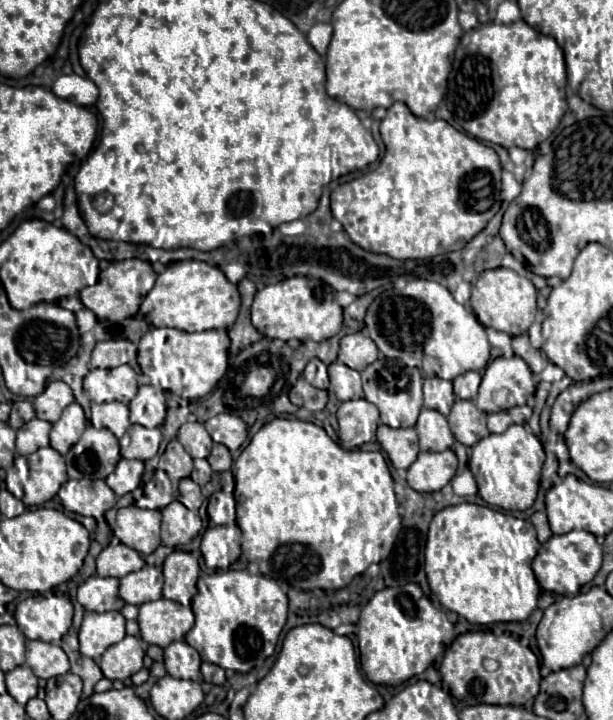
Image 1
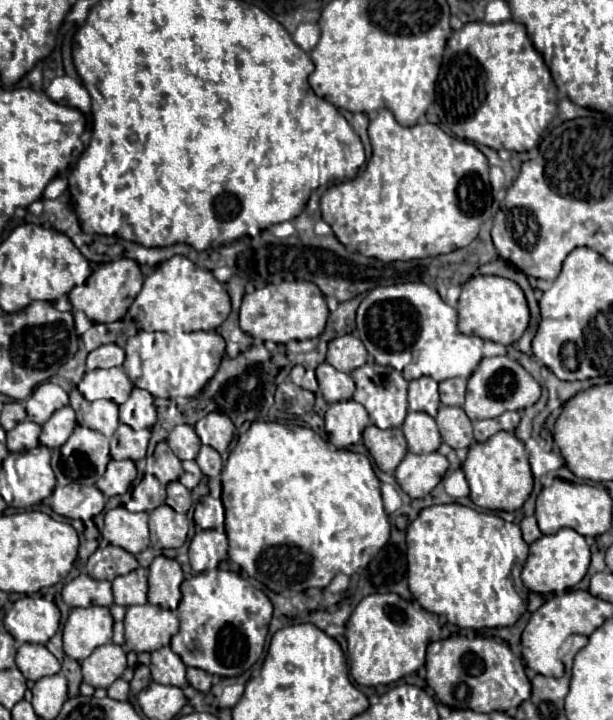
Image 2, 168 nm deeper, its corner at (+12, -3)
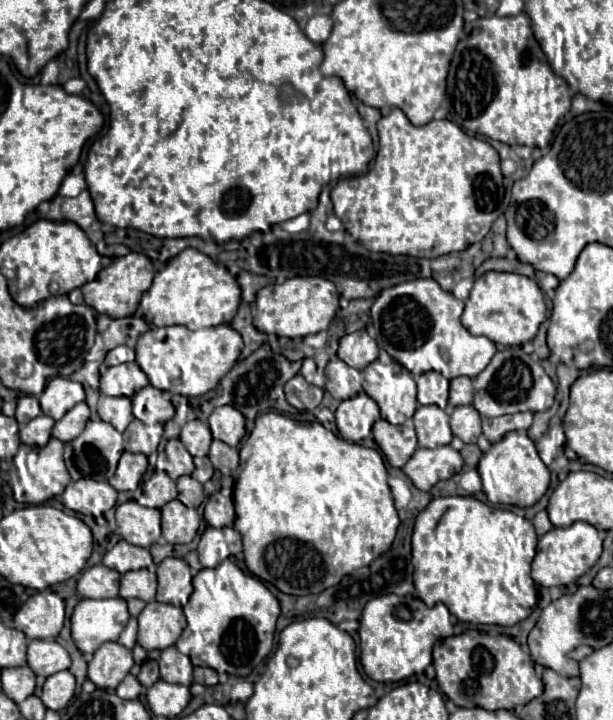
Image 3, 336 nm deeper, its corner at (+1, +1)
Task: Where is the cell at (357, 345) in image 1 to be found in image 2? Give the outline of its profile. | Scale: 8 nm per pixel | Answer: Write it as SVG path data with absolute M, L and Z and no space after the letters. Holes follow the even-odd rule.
M352 334L334 338L328 342L326 362L330 362L340 372L350 374L352 370L366 364L366 358L368 358L368 352L366 352L364 344L360 342L360 338L352 336Z

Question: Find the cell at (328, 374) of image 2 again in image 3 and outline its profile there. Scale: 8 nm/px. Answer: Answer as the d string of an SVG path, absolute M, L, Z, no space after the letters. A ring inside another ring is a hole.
M339 358L329 360L325 374L327 374L325 390L337 400L347 400L362 391L362 372L348 366Z

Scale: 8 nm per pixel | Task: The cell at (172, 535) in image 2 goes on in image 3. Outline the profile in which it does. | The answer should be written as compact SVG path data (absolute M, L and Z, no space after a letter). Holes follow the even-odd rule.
M171 500L161 508L163 538L169 544L189 544L200 526L201 518L195 508L183 506L179 500Z

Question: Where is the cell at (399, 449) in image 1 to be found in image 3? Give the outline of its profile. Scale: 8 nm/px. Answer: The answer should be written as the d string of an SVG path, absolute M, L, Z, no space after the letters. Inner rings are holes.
M377 420L373 426L373 438L387 462L395 468L403 468L411 454L417 450L417 436L413 424L407 420L401 426L393 426L387 420Z

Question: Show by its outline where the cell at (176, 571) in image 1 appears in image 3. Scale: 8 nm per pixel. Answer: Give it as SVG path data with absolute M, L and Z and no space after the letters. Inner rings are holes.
M165 558L157 566L157 600L173 606L187 604L193 586L191 586L191 568L183 558Z

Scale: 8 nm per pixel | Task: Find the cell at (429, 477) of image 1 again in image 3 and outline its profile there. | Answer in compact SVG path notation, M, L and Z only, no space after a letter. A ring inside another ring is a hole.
M451 446L439 448L417 448L409 462L403 466L403 472L419 490L431 490L439 480L447 480L453 474L461 472L463 458Z

